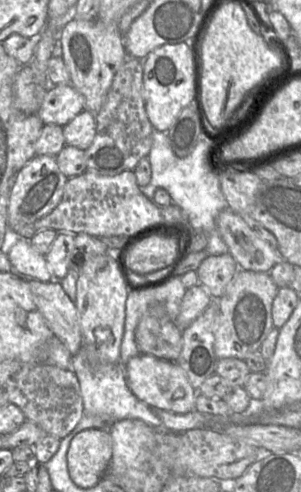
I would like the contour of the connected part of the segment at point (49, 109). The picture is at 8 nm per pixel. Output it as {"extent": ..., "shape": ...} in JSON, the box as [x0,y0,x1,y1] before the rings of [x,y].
{"extent":[38,84,85,126],"shape":[[[71,84],[48,86],[38,116],[43,124],[64,126],[85,109],[85,99]]]}

